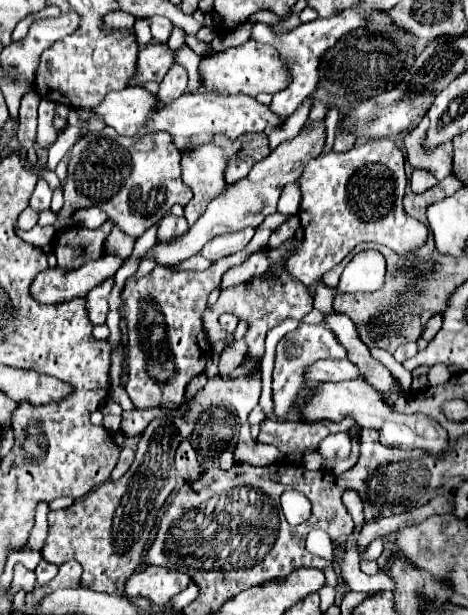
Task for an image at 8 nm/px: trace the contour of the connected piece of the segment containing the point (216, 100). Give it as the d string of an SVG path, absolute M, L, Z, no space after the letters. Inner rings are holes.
M192 92L188 96L180 96L178 100L166 102L158 114L154 114L148 120L146 130L156 132L164 130L170 132L176 142L192 140L196 144L202 142L202 136L224 136L228 140L236 140L244 134L254 134L254 132L268 132L280 126L280 118L272 114L270 106L260 104L256 98L250 96L220 96L220 94L202 94L202 92Z

